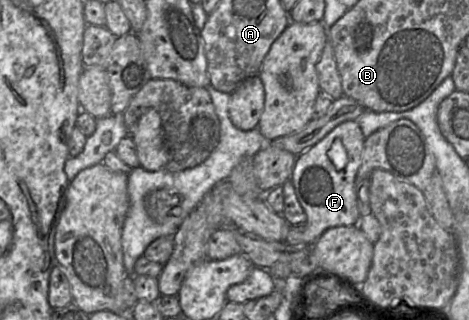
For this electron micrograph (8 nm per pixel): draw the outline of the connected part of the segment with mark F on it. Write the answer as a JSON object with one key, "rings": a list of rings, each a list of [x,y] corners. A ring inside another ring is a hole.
{"rings":[[[349,120],[336,126],[318,143],[297,156],[290,180],[307,217],[304,244],[313,245],[329,228],[358,225],[361,216],[354,183],[361,165],[364,141],[358,123]]]}

